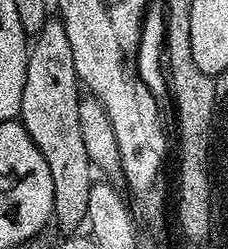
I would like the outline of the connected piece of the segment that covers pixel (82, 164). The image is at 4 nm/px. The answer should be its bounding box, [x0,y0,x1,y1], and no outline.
[17,18,92,230]

